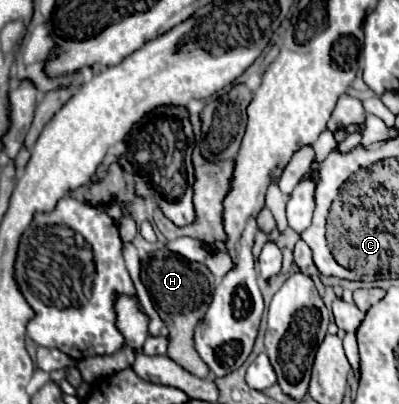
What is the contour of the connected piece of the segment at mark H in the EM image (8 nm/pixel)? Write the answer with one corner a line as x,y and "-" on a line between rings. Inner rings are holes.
165,248
157,250
147,262
143,262
143,272
141,272
141,280
153,300
153,308
157,310
157,314
161,316
165,328
167,328
167,336
169,336
169,350
167,356
171,360
175,360
181,368
185,368
187,372
195,374
197,378
207,378
209,376
209,368
207,364
201,360
201,356
197,354
195,346
193,346
193,330
197,326
197,322
205,316
209,304
211,304
211,286
207,276
201,272
199,264
193,264

